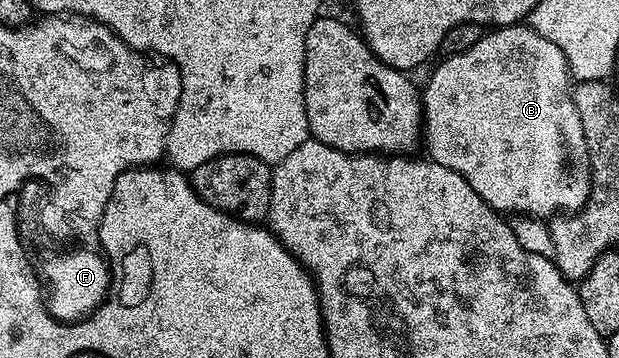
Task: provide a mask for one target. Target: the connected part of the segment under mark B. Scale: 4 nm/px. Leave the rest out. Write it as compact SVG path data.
M518 24L516 26L498 26L482 33L479 44L467 48L467 52L451 54L440 59L442 62L433 70L429 83L423 86L421 95L421 113L423 115L423 146L429 149L428 157L432 161L443 164L443 168L451 168L451 172L459 172L475 192L491 207L505 216L532 216L538 220L549 220L562 212L576 212L585 205L589 192L593 187L593 173L589 167L587 140L583 136L583 120L579 120L579 108L575 108L575 100L571 89L569 65L556 42L547 40L547 36L539 36L532 26Z

